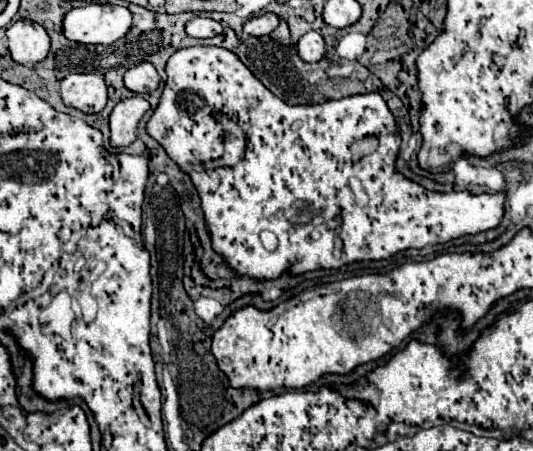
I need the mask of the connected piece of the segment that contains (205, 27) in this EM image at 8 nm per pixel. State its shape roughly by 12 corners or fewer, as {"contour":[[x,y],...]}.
{"contour":[[193,18],[185,32],[191,38],[211,38],[221,34],[219,22]]}

